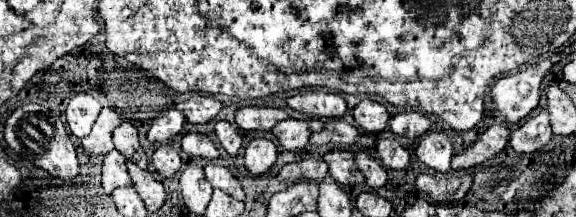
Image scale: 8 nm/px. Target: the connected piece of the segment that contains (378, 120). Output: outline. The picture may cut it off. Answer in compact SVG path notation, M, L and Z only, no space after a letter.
M365 99L353 109L353 119L359 127L363 127L367 133L381 133L387 129L387 123L391 119L385 105Z

